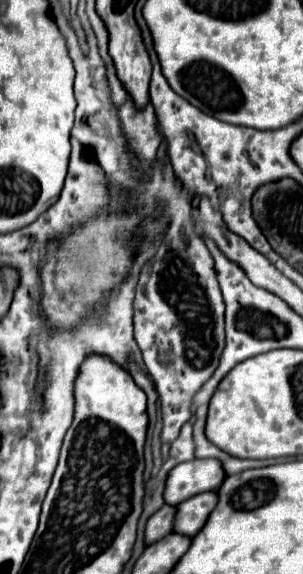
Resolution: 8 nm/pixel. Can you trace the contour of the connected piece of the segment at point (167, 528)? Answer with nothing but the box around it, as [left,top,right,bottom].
[145,504,177,544]

